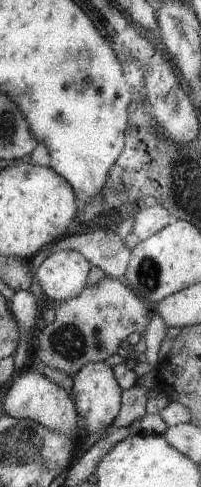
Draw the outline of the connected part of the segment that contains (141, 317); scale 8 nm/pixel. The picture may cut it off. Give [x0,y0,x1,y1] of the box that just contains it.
[33,277,153,377]

